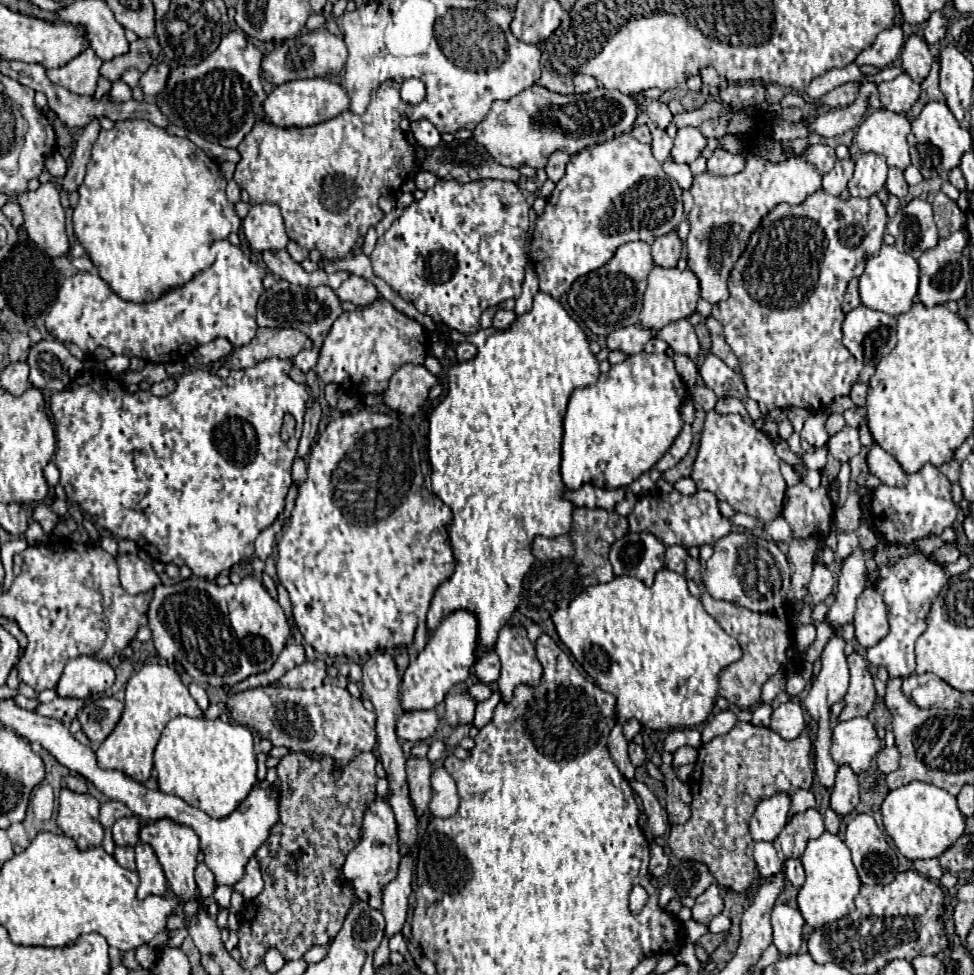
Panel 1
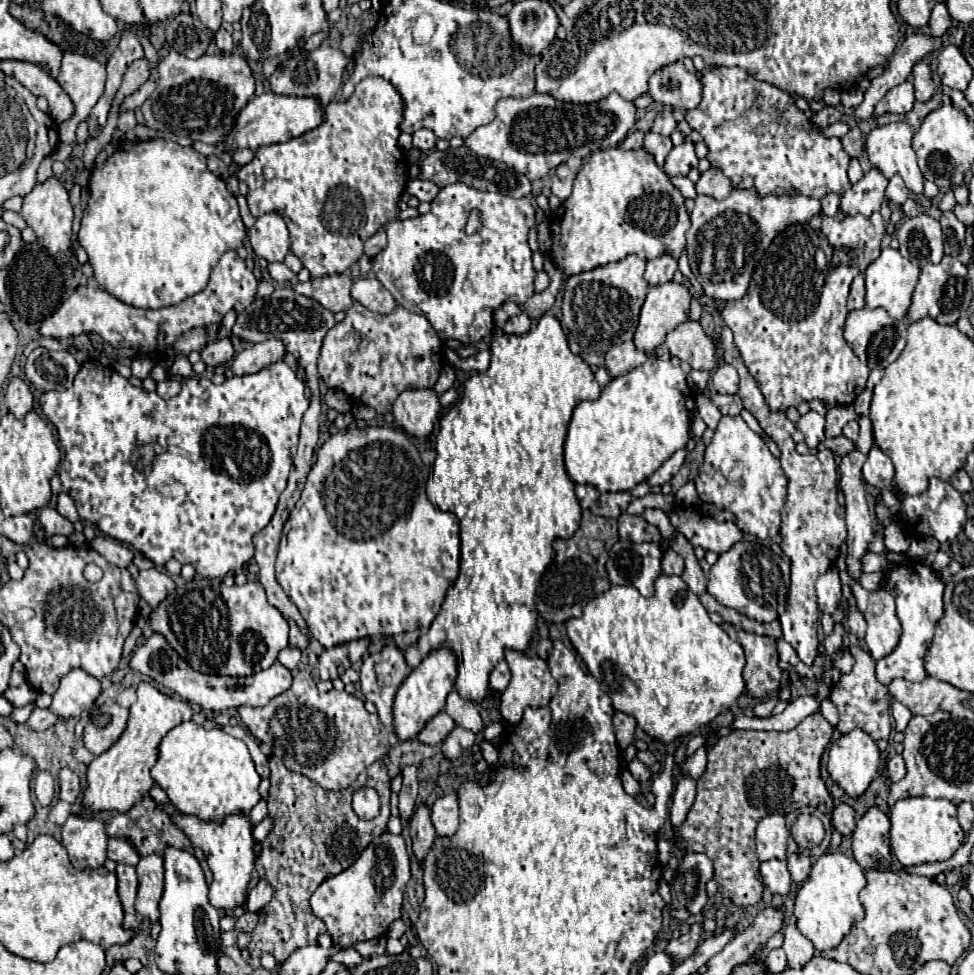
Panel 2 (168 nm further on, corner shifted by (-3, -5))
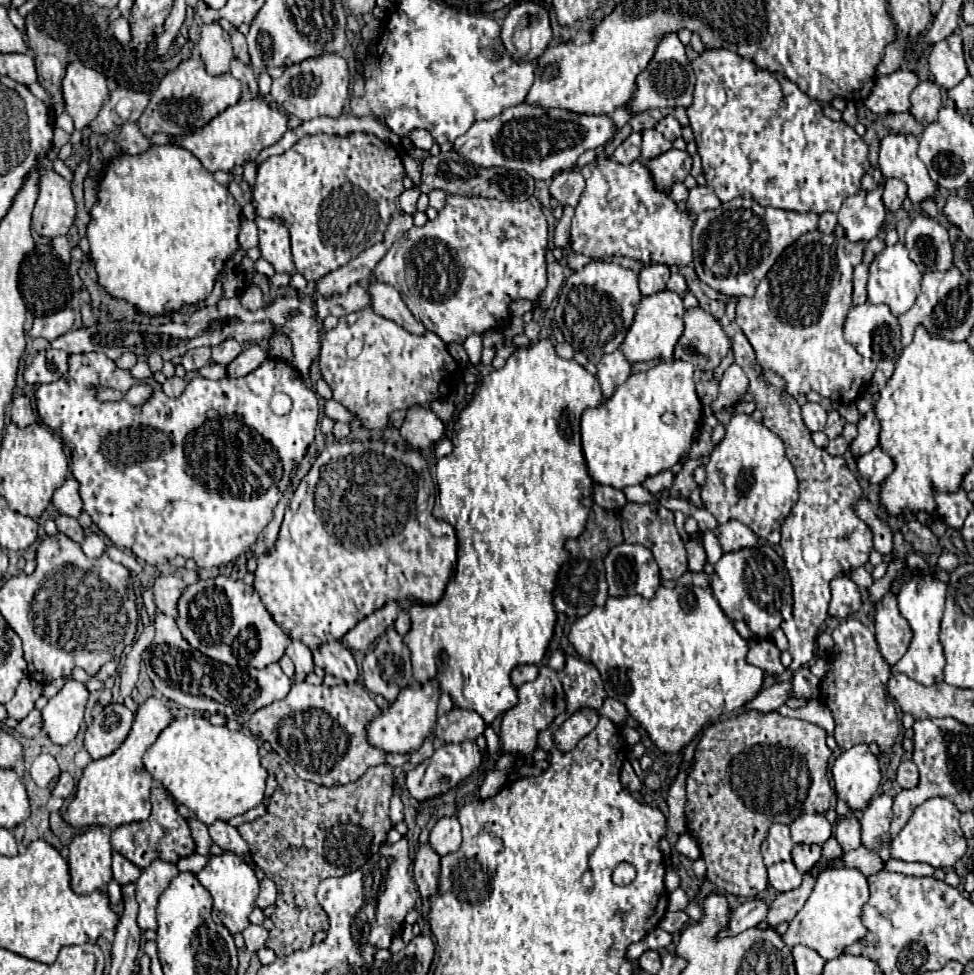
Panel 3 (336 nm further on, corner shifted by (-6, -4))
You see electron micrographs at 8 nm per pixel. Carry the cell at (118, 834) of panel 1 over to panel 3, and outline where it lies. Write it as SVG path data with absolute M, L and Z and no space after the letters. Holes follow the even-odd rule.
M116 852L112 854L112 872L114 872L114 880L116 880L120 886L132 884L132 882L136 882L138 876L140 876L140 870L138 870L132 862L128 862L124 856L116 854Z

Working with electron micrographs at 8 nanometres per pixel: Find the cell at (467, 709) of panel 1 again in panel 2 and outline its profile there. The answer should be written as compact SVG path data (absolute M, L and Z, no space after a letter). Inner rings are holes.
M457 725L447 735L447 739L443 741L443 747L441 747L443 755L449 757L449 759L457 759L467 747L473 745L473 741L475 741L475 733L469 731L469 729L465 729L465 727L461 727L461 725Z

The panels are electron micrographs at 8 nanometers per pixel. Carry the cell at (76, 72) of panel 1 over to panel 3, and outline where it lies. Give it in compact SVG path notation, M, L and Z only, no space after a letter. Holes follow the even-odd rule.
M70 64L64 76L64 104L78 130L86 128L100 112L108 96L106 78L82 64Z

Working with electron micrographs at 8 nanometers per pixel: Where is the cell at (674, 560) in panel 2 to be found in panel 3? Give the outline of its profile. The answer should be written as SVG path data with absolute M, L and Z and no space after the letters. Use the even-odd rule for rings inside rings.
M628 502L626 508L620 511L621 528L624 532L624 542L628 544L642 544L650 548L662 580L678 580L686 570L688 570L688 558L686 558L686 548L684 540L680 538L676 526L674 526L674 512L664 508L658 502L648 502L648 504L632 504Z

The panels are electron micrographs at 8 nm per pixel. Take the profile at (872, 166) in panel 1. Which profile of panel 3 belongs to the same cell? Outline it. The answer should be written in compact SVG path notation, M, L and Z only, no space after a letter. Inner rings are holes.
M882 186L874 192L860 190L856 196L848 196L838 212L838 224L850 242L868 242L878 236L886 220L886 208L882 204Z

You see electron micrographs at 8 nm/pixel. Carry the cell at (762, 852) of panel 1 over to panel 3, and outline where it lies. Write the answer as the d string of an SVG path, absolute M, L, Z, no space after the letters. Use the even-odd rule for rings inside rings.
M778 862L768 868L768 880L778 892L788 892L800 886L802 874L796 870L794 862Z

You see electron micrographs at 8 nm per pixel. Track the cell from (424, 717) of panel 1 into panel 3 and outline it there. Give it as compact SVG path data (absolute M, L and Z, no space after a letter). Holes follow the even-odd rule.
M454 708L452 712L444 714L442 720L436 722L436 738L442 738L444 742L464 742L464 740L476 740L486 730L486 722L478 712L474 710L460 710Z

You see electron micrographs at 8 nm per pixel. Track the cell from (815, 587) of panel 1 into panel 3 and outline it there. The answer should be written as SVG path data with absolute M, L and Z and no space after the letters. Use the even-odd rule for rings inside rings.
M848 576L832 580L830 588L832 588L832 600L830 600L830 608L828 608L830 616L846 618L860 610L860 604L862 604L860 588Z

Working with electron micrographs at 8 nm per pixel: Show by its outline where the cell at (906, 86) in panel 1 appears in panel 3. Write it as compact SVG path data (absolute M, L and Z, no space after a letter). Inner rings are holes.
M896 70L892 74L876 78L870 96L864 100L866 108L874 114L892 114L910 110L910 92L920 84L920 78L912 70Z

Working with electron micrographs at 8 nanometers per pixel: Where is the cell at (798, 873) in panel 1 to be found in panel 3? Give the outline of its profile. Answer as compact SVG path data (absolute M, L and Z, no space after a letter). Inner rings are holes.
M796 844L792 850L794 864L800 872L810 870L822 858L822 846L818 844Z

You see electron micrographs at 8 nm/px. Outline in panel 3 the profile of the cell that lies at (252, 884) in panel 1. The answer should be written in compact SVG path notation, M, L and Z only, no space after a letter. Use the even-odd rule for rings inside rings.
M264 878L260 882L260 894L258 894L258 900L256 900L256 906L258 908L266 908L270 904L276 902L276 886L270 878Z

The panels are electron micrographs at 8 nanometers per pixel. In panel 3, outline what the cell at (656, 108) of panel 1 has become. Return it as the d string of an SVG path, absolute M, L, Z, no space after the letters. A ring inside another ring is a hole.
M674 116L662 118L662 120L656 124L656 130L658 130L666 140L670 140L670 142L674 142L676 138L682 136L682 126L680 126L680 122L678 122Z

